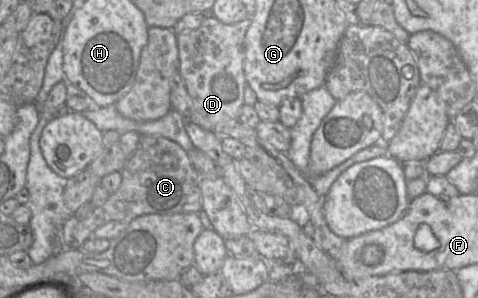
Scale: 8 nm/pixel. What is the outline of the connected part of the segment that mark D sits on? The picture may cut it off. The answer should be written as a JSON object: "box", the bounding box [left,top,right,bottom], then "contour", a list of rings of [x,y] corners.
{"box":[177,16,251,136],"contour":[[[208,16],[201,26],[177,36],[179,51],[178,71],[191,98],[188,121],[219,136],[228,122],[239,120],[247,86],[244,74],[245,35],[251,19],[228,25]]]}

